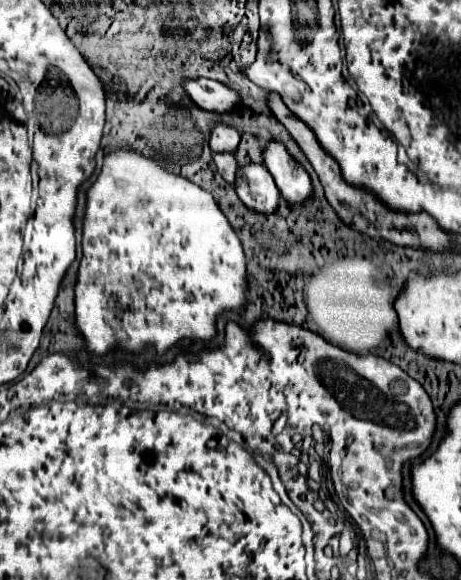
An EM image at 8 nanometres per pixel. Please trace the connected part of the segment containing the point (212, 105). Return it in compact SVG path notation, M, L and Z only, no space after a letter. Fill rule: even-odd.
M197 78L197 80L185 80L183 82L185 92L189 92L189 98L205 110L215 112L231 112L237 110L241 104L241 98L235 90L229 86L209 80L209 78Z

